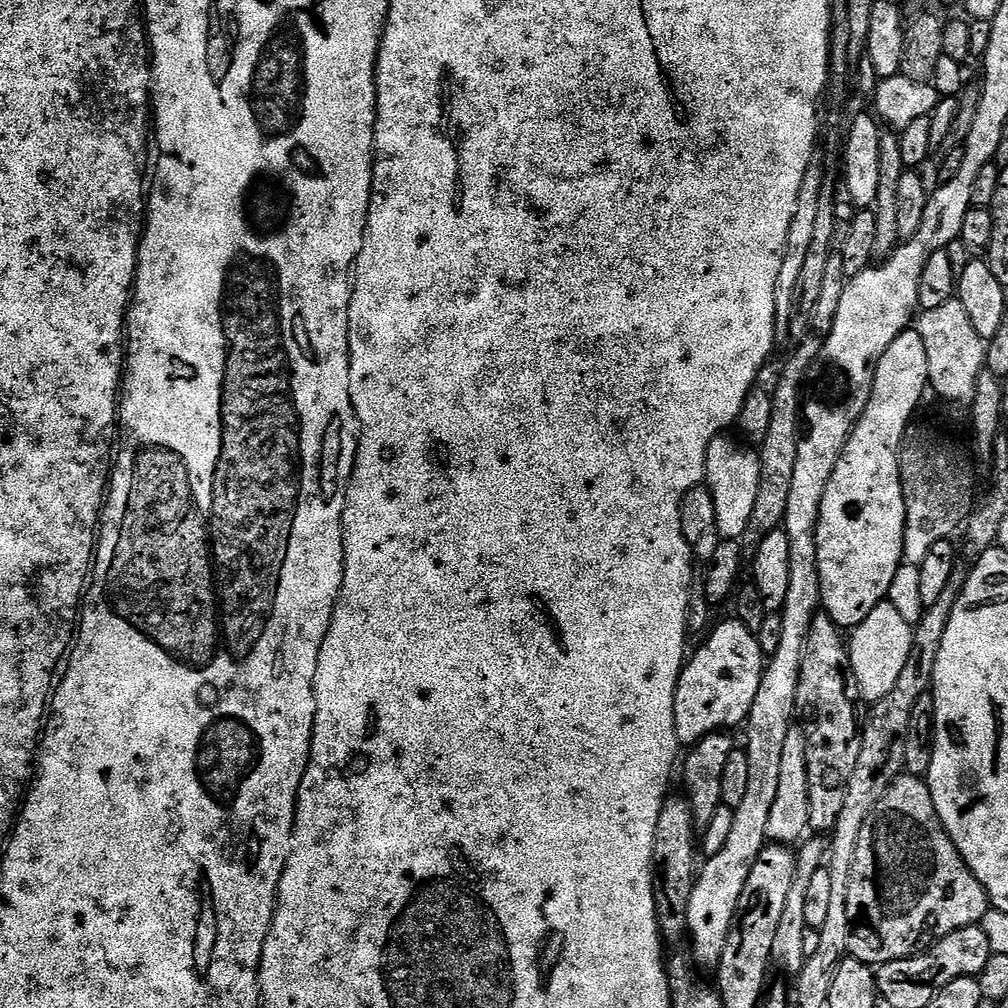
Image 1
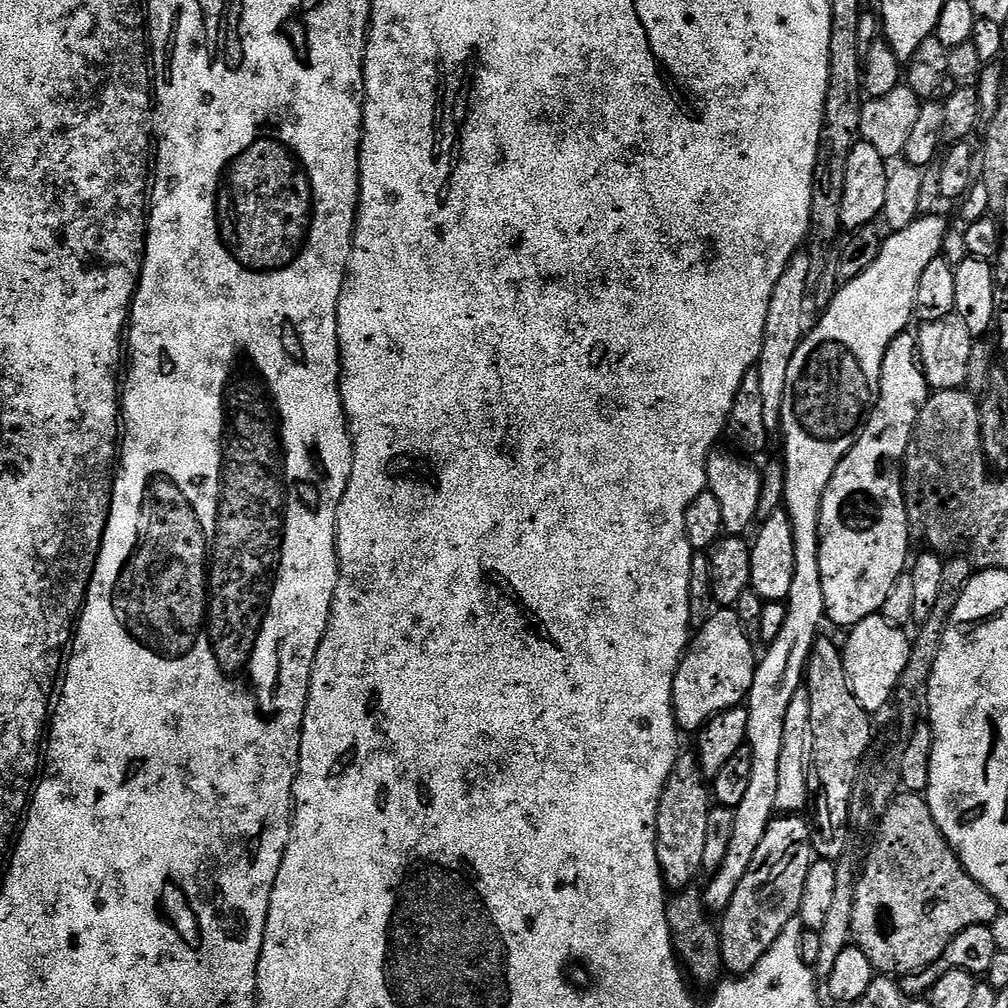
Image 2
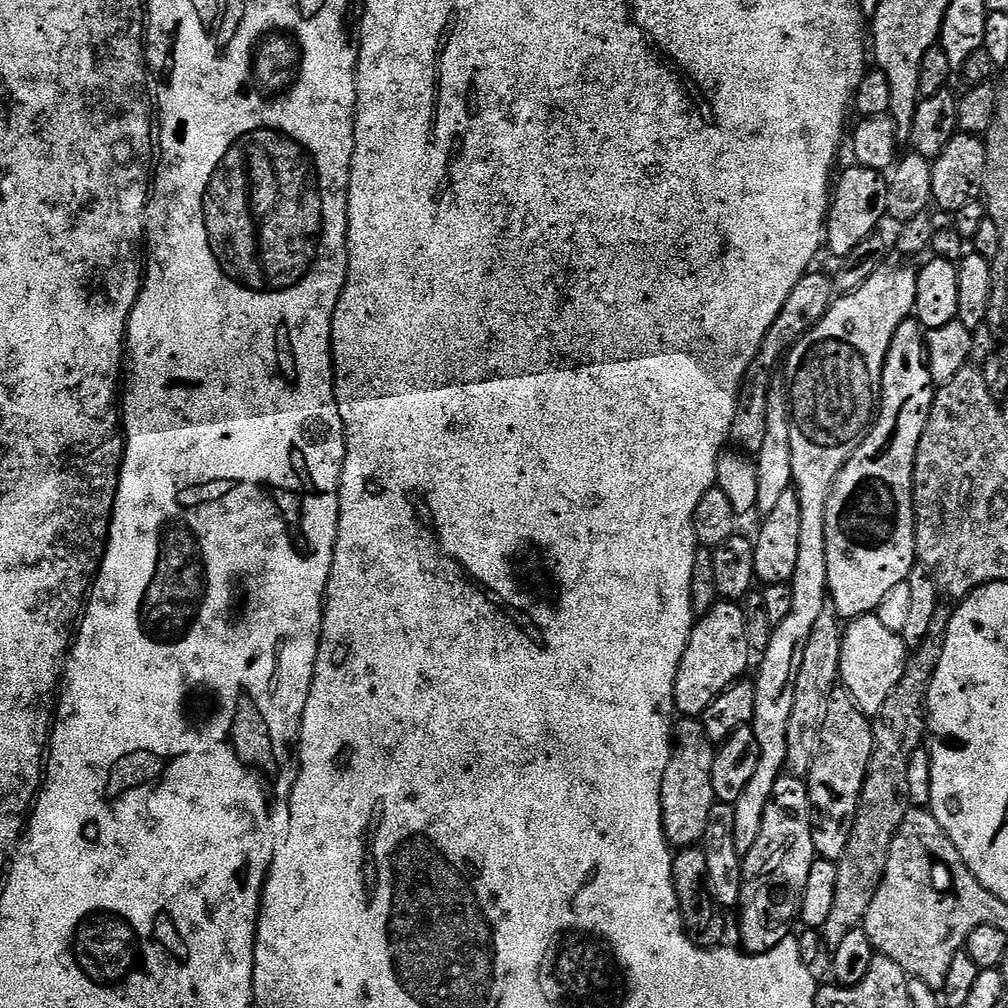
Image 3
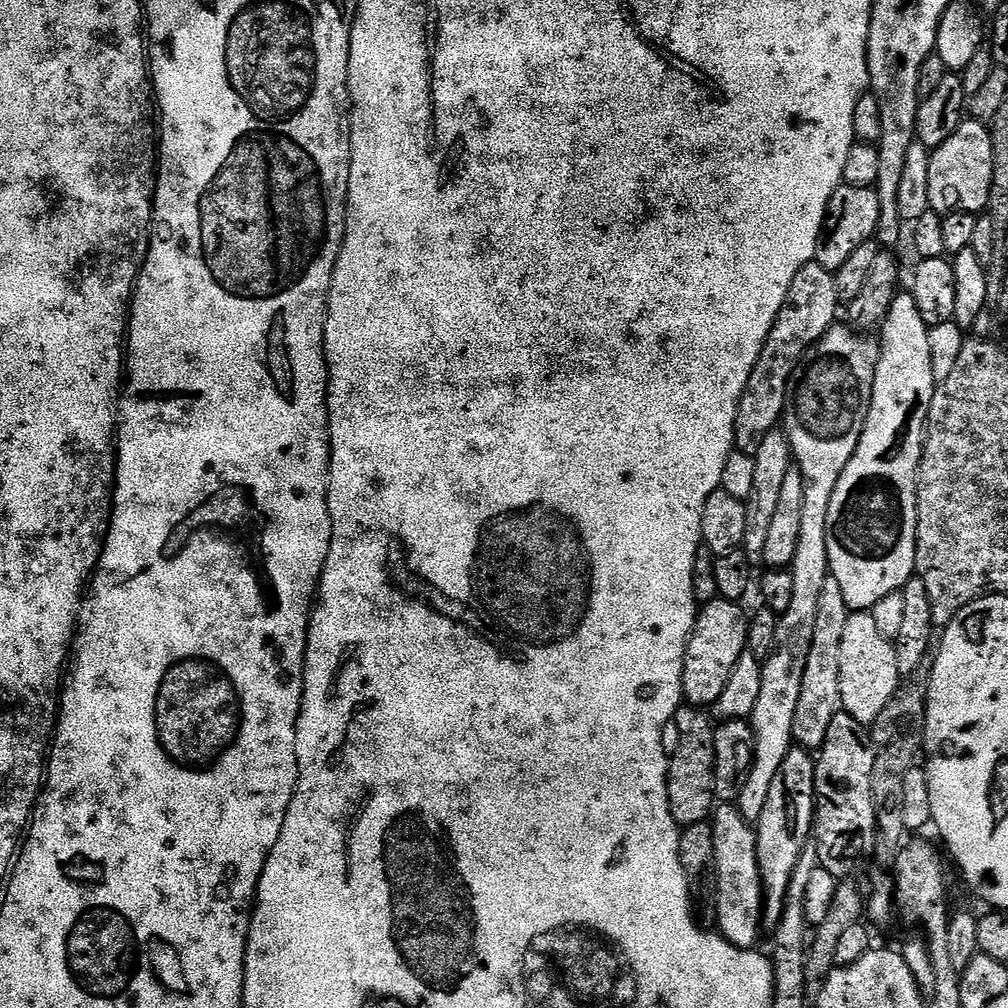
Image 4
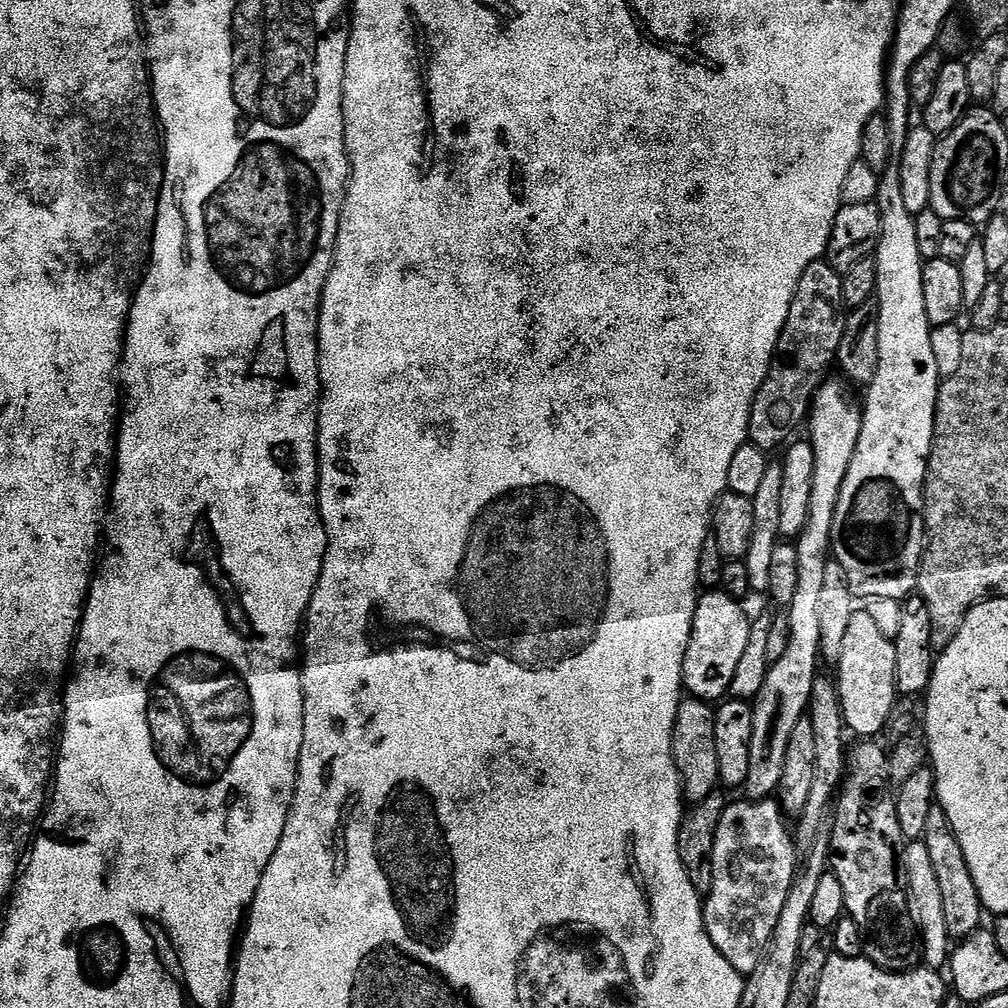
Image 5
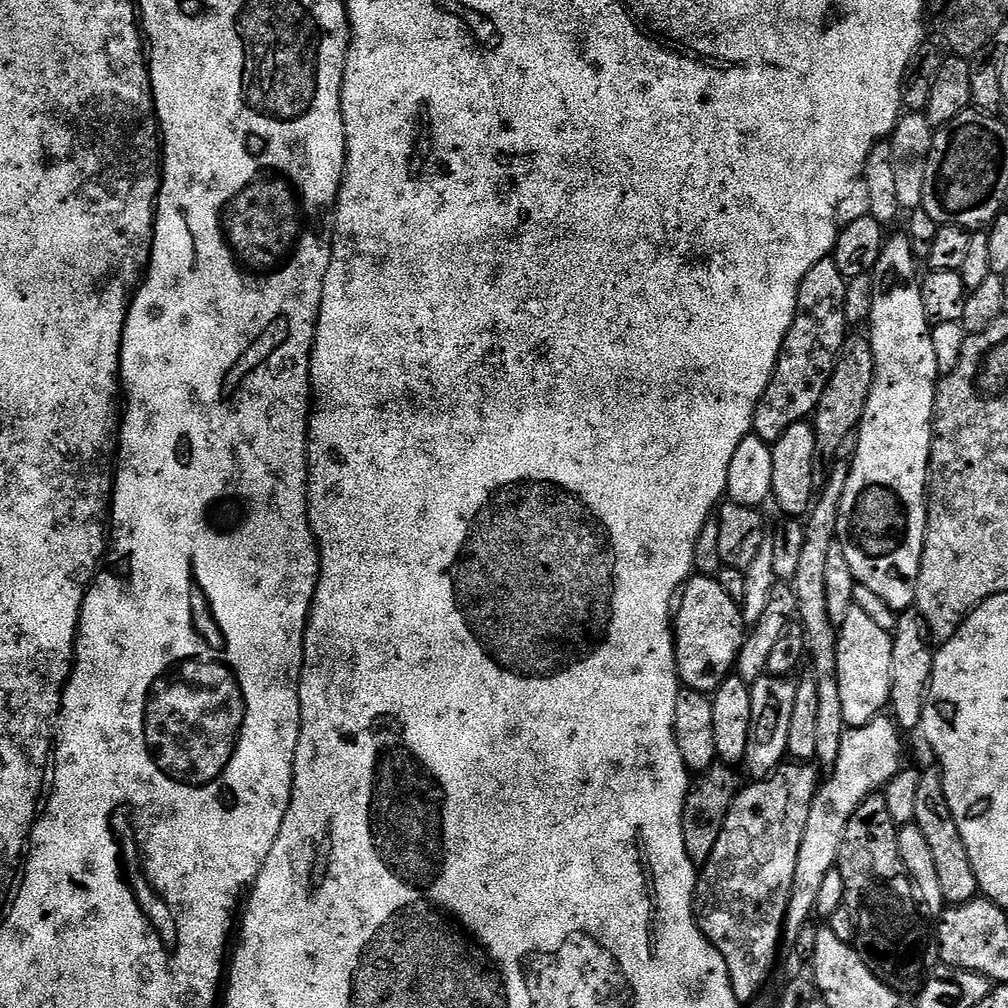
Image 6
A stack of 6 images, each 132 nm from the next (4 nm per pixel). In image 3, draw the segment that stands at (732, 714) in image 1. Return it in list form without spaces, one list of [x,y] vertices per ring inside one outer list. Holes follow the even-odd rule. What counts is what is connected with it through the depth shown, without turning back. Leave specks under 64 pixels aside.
[[[736,602],[716,603],[705,616],[695,621],[692,637],[682,654],[674,686],[676,712],[684,718],[703,716],[706,706],[710,706],[714,698],[721,696],[747,673],[744,671],[748,668],[748,658],[750,651],[744,608]]]

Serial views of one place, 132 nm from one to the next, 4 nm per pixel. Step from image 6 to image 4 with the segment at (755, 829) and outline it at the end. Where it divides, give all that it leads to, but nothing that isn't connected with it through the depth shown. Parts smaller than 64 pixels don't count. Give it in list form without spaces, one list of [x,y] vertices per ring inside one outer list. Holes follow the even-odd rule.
[[[724,802],[713,811],[710,823],[714,830],[714,903],[715,927],[719,935],[739,948],[757,947],[756,939],[762,933],[764,915],[764,888],[760,885],[758,842],[756,830],[732,802]]]

